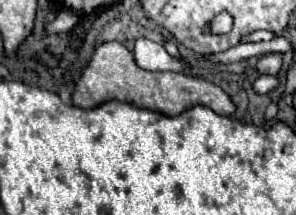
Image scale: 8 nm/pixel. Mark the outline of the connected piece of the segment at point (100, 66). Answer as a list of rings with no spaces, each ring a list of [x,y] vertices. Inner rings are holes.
[[[106,42],[96,48],[94,58],[90,60],[82,78],[76,82],[72,100],[80,108],[96,108],[104,102],[120,100],[120,102],[128,102],[130,106],[154,110],[166,116],[178,116],[192,106],[208,106],[220,116],[232,116],[236,112],[236,106],[230,100],[230,96],[216,84],[202,80],[202,78],[182,74],[182,72],[142,70],[136,66],[134,54],[120,42]]]

